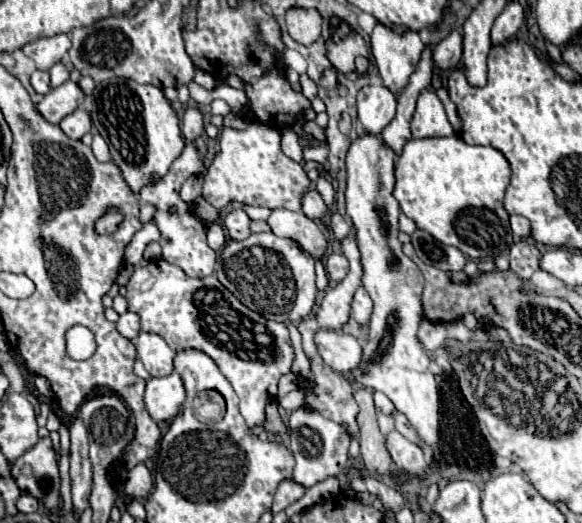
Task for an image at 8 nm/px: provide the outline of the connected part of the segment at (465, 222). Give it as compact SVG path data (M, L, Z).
M460 135L410 139L404 145L402 155L396 159L394 175L396 175L394 197L398 199L404 215L414 219L418 229L428 231L436 241L444 245L452 245L460 249L466 257L474 261L508 255L514 243L508 223L508 213L504 209L504 191L510 183L510 163L498 149L468 145L462 141Z

